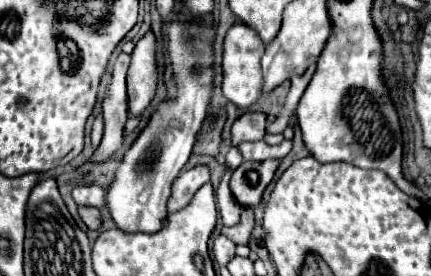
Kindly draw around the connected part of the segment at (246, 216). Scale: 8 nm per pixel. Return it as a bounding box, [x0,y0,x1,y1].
[221,209,255,245]

